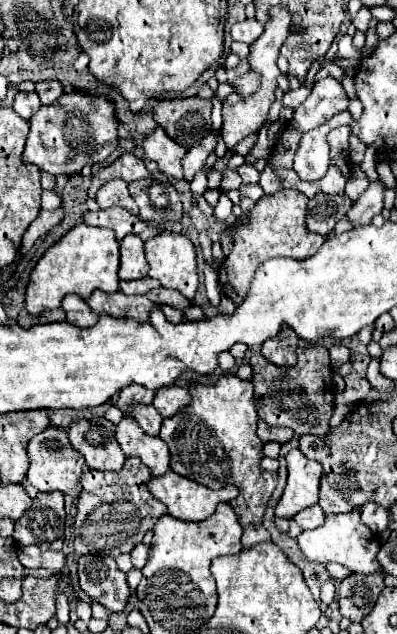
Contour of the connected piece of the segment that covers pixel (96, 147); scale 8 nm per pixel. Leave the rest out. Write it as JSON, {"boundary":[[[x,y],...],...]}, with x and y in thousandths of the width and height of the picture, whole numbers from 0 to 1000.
{"boundary":[[[207,151],[207,174],[166,174],[151,164],[106,167],[91,183],[76,186],[76,211],[55,240],[55,252],[91,259],[121,274],[196,274],[217,259],[242,259],[267,252],[297,224],[297,189],[287,167],[267,155]]]}

